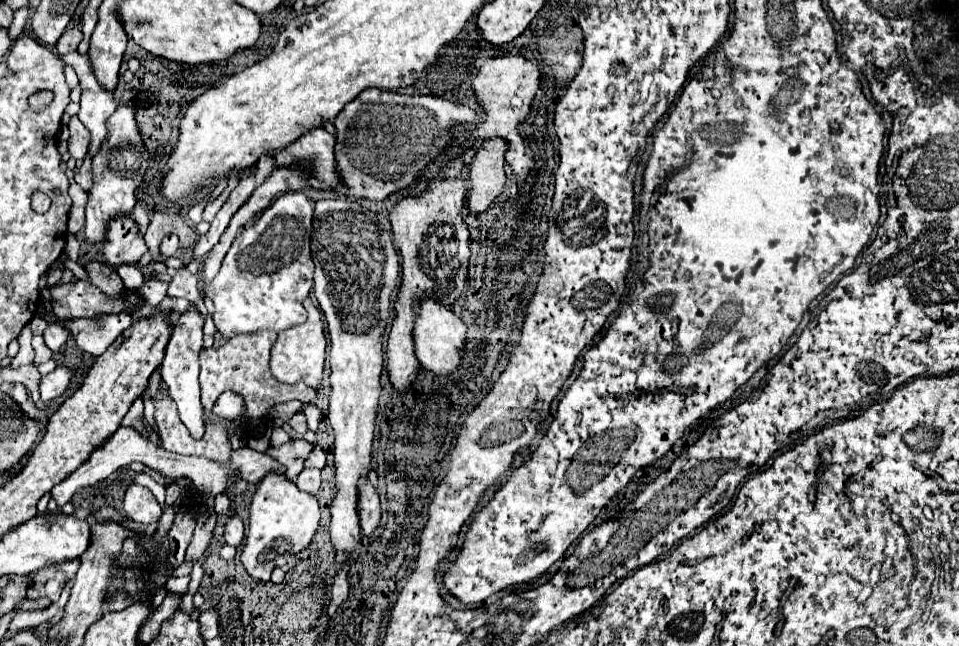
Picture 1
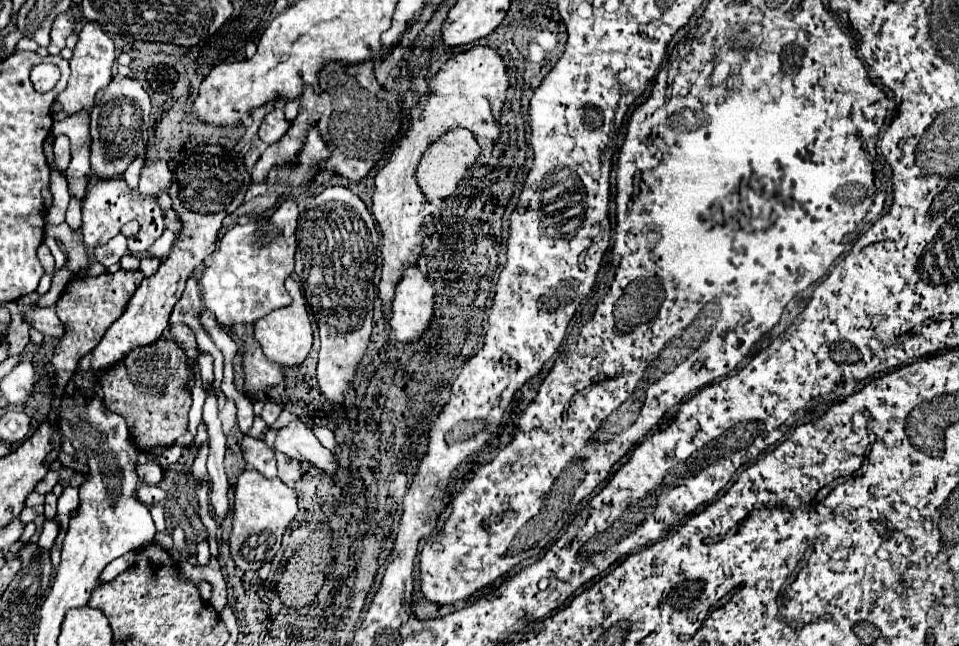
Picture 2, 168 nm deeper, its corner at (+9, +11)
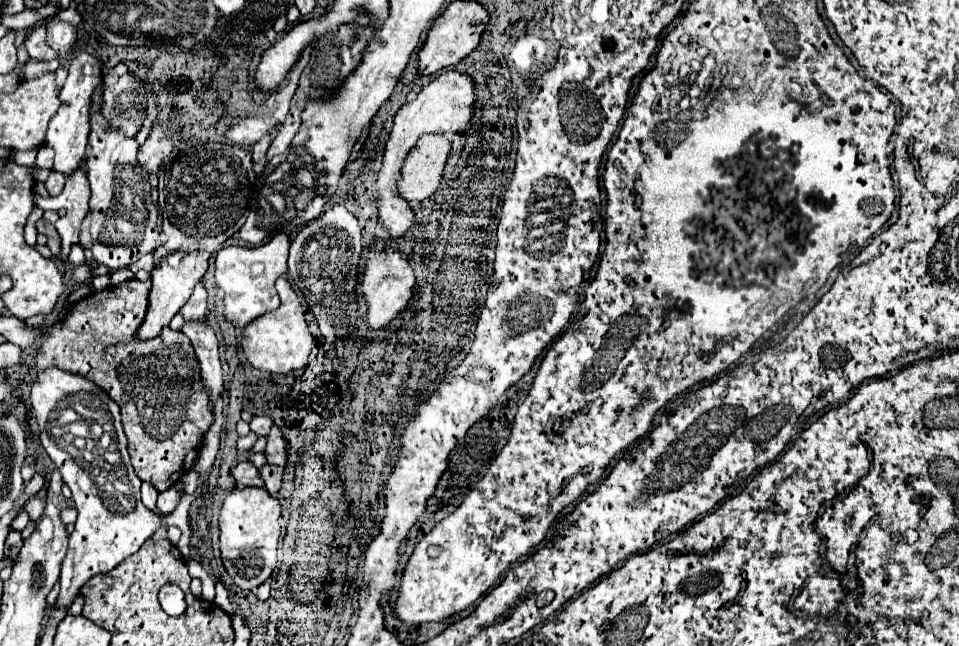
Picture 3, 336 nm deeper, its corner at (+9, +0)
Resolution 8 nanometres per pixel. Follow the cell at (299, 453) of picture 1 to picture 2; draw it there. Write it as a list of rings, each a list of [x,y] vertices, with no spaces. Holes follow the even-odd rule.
[[[245,436],[243,442],[241,442],[241,452],[243,452],[243,460],[251,468],[255,468],[259,474],[263,474],[265,478],[275,478],[277,476],[273,450],[267,448],[261,438]]]

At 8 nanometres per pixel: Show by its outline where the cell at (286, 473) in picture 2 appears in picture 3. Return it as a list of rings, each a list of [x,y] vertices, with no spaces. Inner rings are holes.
[[[263,465],[261,467],[263,471],[263,479],[265,479],[265,487],[271,495],[277,495],[279,489],[281,489],[281,483],[283,483],[283,473],[285,469],[283,467],[277,467],[277,465]]]

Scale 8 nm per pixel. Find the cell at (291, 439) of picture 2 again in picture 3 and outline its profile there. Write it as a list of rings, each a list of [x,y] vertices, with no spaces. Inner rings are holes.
[[[277,425],[271,427],[271,433],[267,435],[267,447],[265,447],[267,463],[285,467],[287,465],[287,441]]]

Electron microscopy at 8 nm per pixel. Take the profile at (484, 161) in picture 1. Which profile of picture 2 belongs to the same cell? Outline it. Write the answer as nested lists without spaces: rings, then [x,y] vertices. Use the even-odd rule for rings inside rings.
[[[455,128],[455,130],[449,130],[443,138],[437,138],[423,152],[423,158],[419,160],[419,166],[415,172],[417,184],[419,184],[421,192],[425,194],[425,198],[427,200],[443,200],[443,198],[451,196],[457,190],[457,184],[467,174],[467,170],[475,164],[477,156],[479,156],[479,144],[475,142],[475,138],[469,130]]]

